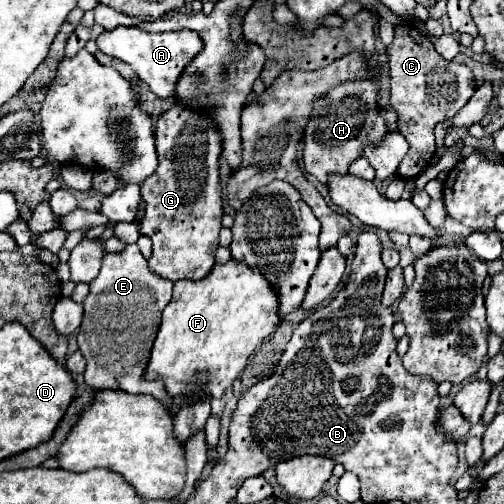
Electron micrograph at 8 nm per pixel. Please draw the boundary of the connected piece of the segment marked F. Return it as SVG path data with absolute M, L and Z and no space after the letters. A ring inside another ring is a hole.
M230 260L226 264L216 264L204 280L174 282L174 296L162 312L162 324L152 346L148 368L144 372L146 380L160 380L164 384L166 394L172 400L172 404L168 406L168 414L176 416L176 412L180 412L182 396L184 396L184 404L222 398L224 392L242 374L248 356L270 334L274 334L276 326L280 324L276 308L278 308L276 292L264 280L264 276L254 268L248 268L246 264L236 260Z

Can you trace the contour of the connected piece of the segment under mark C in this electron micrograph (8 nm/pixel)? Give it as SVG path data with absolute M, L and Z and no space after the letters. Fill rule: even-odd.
M398 26L394 30L394 42L388 48L390 58L390 104L398 112L398 124L406 136L410 150L398 166L398 174L408 180L416 178L432 160L436 152L434 126L444 120L452 120L456 112L466 106L476 90L472 70L466 64L456 64L442 58L434 44L420 34L414 26Z

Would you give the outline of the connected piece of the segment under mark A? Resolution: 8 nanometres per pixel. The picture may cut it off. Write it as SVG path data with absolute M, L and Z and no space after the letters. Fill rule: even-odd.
M116 26L114 30L106 30L106 32L102 32L98 36L96 44L104 54L110 54L110 56L114 56L118 60L128 62L136 70L140 80L144 80L150 86L150 90L160 98L174 96L176 80L178 80L180 72L186 68L186 64L202 48L200 36L196 32L192 32L192 30L176 30L176 32L152 34L152 32L146 32L146 30L138 28L138 26Z

